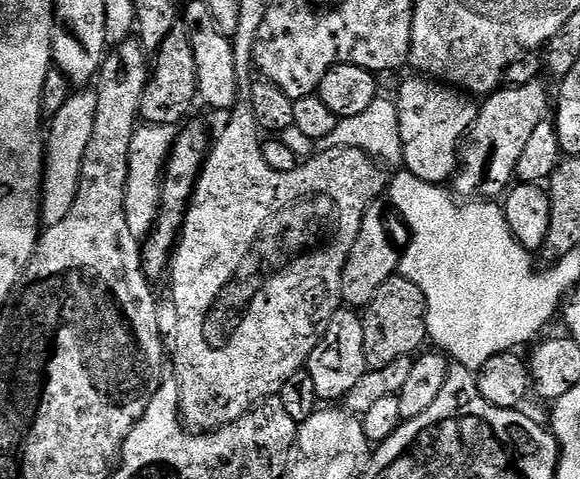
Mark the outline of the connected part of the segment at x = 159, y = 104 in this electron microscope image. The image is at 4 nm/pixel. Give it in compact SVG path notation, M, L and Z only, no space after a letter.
M182 23L169 31L165 41L153 53L153 64L149 69L147 86L141 95L139 116L148 125L178 126L178 121L188 120L187 112L197 105L197 62L193 60L193 47L189 45L189 35Z

